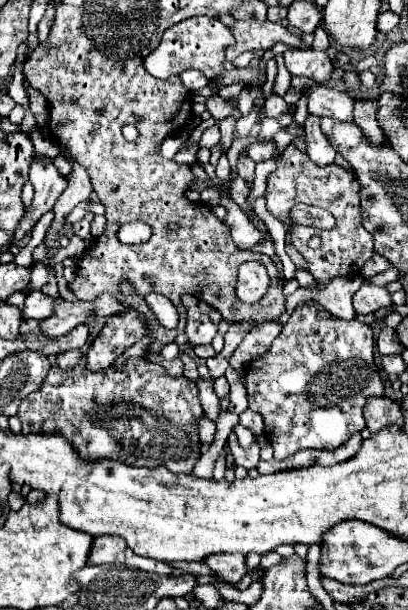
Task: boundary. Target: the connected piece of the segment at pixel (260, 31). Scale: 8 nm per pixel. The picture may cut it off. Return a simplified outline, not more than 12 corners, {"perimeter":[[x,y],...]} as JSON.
{"perimeter":[[235,21],[233,61],[243,51],[275,43],[301,47],[301,37],[271,21]]}

